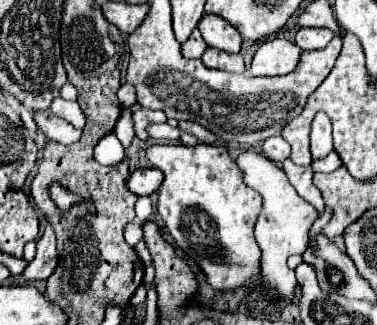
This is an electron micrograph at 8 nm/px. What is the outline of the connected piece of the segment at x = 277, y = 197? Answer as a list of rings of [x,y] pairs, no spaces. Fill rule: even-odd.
[[[247,150],[237,156],[237,166],[243,172],[243,180],[247,186],[255,188],[263,196],[263,210],[259,214],[259,220],[255,224],[255,238],[261,246],[263,258],[261,258],[261,268],[263,268],[263,278],[267,280],[269,288],[277,292],[277,296],[283,300],[285,308],[297,306],[297,280],[295,272],[287,268],[287,258],[295,252],[303,252],[307,248],[307,238],[309,238],[309,228],[317,220],[317,210],[307,204],[295,188],[289,184],[285,172],[265,158],[259,152]],[[275,270],[275,272],[273,272]]]

